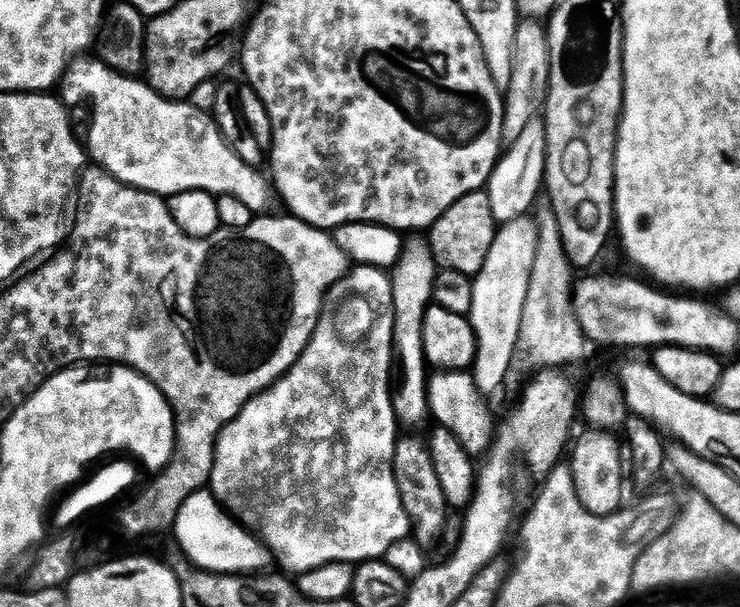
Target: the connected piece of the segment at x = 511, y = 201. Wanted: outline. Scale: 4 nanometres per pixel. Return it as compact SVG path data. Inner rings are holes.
M532 115L526 122L522 134L511 141L512 148L503 153L496 161L496 169L488 180L486 191L490 198L490 210L494 210L494 218L498 222L515 219L527 215L537 203L536 195L545 187L544 167L547 164L547 130L545 122L539 115Z

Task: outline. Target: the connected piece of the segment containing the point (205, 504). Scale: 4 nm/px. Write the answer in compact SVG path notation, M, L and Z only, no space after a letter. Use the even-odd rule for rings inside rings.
M201 490L194 493L180 507L176 515L174 533L180 548L195 567L205 572L227 572L229 574L256 574L270 564L269 555L263 543L260 543L248 530L237 524L231 515L221 506L211 491Z

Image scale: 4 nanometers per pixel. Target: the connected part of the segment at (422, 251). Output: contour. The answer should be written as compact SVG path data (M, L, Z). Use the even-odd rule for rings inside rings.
M427 239L412 240L403 245L400 259L396 261L390 272L392 282L392 308L396 311L396 325L392 328L392 336L396 339L396 356L400 359L400 385L392 396L392 408L396 416L412 428L430 416L428 407L429 369L424 358L424 343L422 342L422 326L426 310L433 303L438 265L432 257L432 250Z

